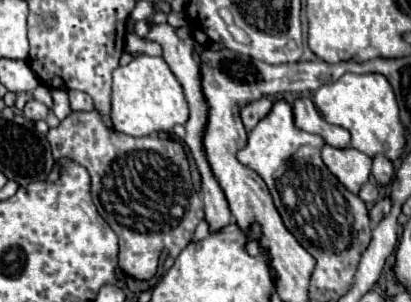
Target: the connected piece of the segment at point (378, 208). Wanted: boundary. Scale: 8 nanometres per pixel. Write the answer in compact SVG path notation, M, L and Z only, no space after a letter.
M384 197L384 199L380 199L380 203L376 203L376 205L372 207L370 219L372 219L374 223L378 223L378 221L384 219L384 215L386 215L390 209L392 209L392 201L390 201L388 197Z

